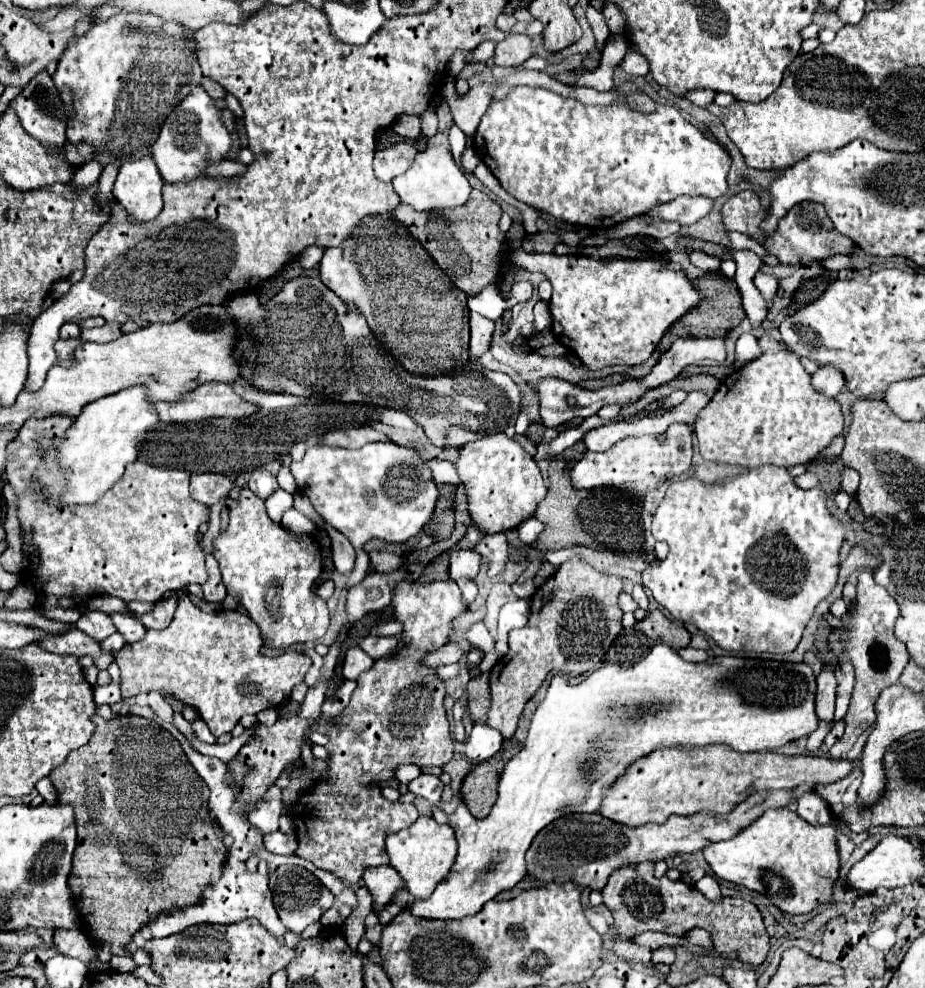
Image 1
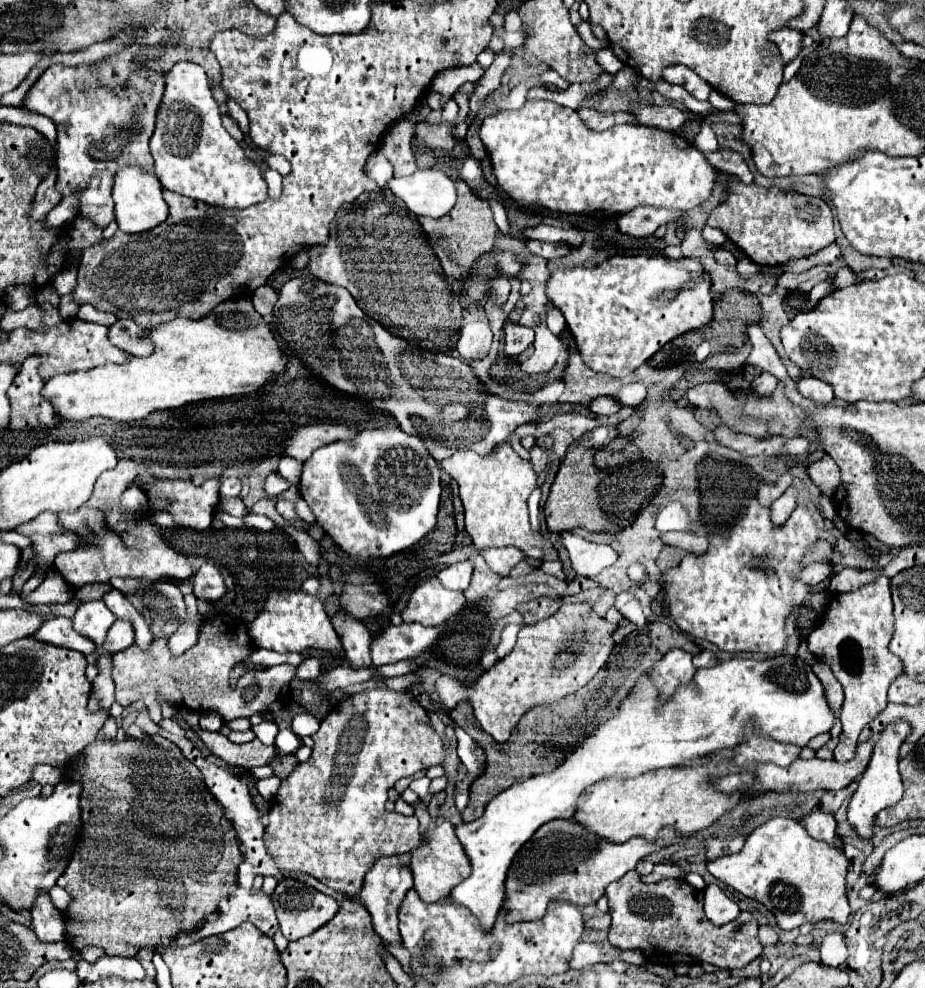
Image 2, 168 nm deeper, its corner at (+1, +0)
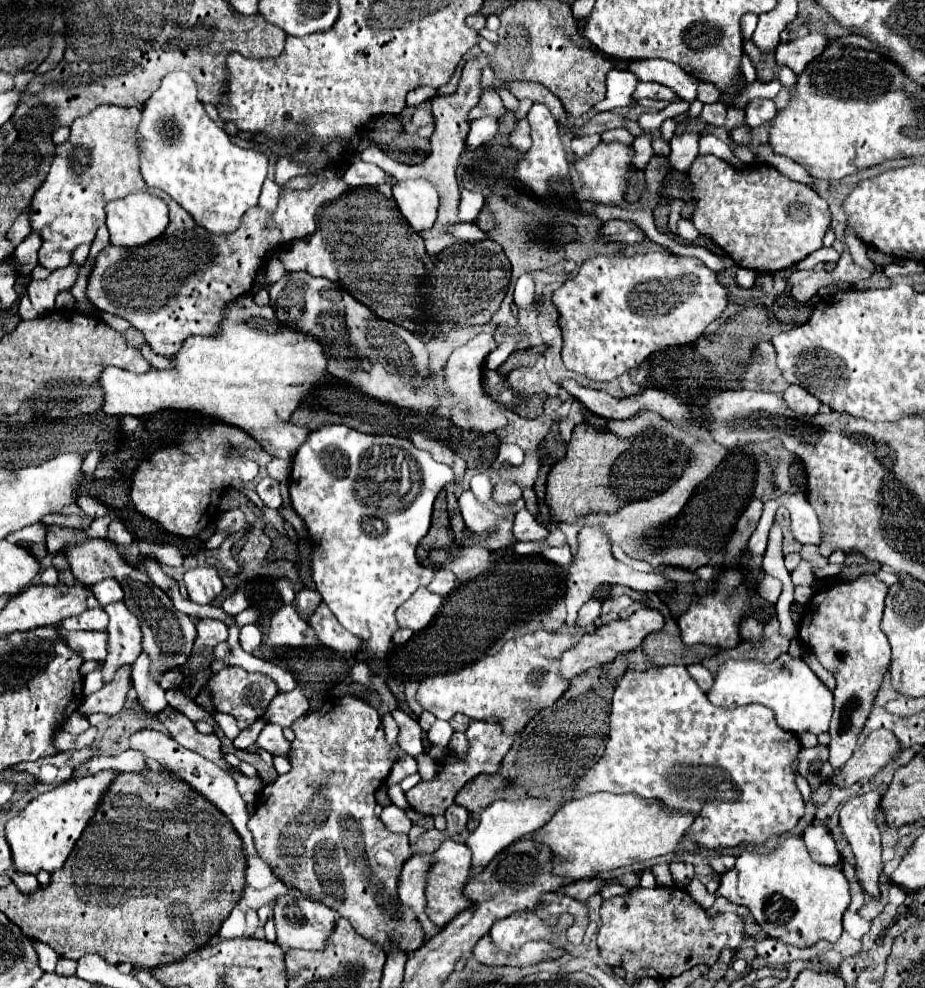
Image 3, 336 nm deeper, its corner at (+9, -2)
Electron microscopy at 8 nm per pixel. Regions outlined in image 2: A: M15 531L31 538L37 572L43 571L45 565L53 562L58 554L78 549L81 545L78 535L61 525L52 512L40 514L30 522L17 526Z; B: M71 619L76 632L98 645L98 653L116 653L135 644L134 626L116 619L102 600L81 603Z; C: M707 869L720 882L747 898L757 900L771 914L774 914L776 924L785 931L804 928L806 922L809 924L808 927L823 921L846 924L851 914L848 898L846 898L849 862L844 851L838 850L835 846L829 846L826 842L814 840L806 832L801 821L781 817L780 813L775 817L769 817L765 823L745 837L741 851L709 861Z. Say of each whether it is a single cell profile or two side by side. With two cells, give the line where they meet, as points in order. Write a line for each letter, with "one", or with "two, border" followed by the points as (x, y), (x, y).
A: one
B: two, border (117, 619), (107, 630), (105, 638), (98, 646)
C: one

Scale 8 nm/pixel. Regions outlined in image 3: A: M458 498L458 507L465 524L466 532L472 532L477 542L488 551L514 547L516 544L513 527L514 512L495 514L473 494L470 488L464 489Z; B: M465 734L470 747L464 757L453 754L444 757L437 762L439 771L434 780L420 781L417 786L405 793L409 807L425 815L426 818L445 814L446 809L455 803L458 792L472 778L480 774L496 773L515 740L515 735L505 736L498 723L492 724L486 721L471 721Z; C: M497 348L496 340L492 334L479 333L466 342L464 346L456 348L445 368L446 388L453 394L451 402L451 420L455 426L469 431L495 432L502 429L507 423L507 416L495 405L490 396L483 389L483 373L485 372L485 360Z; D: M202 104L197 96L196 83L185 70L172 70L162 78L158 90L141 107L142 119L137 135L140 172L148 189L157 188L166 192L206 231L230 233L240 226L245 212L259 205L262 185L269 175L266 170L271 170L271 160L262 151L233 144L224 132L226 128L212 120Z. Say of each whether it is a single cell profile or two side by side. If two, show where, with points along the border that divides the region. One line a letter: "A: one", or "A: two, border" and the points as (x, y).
A: one
B: one
C: one
D: one

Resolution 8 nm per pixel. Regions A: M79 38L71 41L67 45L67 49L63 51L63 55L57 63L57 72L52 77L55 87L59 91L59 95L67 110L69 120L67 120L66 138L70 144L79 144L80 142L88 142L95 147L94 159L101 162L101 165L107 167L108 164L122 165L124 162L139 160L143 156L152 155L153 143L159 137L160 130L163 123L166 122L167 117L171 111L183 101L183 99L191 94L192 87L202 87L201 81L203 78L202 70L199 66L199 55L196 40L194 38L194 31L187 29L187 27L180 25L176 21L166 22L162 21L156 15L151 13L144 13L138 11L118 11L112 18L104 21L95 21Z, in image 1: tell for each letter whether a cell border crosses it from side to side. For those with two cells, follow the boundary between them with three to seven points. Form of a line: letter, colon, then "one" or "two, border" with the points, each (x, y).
A: one

